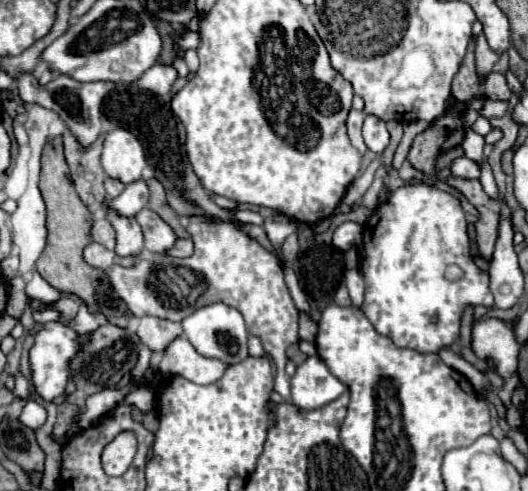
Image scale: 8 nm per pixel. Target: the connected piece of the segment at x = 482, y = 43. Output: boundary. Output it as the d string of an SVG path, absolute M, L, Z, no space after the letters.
M480 34L478 40L476 40L476 68L478 68L478 74L486 76L494 68L496 62L498 62L498 54L488 46L486 38Z

